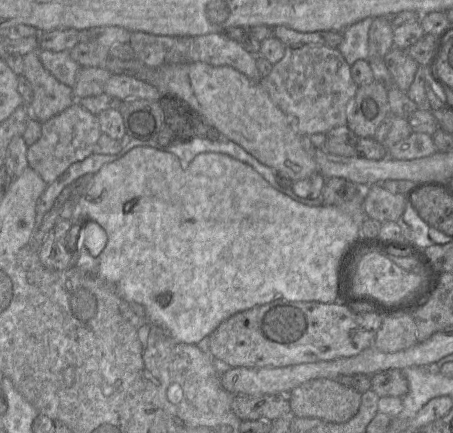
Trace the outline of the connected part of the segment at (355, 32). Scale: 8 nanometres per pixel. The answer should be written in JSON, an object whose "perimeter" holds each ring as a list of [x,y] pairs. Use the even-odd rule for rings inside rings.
{"perimeter":[[[367,17],[342,31],[343,40],[337,49],[352,66],[357,60],[368,60],[369,29],[375,17]]]}

